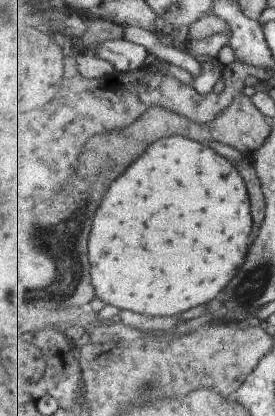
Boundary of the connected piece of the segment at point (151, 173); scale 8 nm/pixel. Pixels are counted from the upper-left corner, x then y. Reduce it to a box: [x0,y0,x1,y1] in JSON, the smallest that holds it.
[89,136,253,317]

